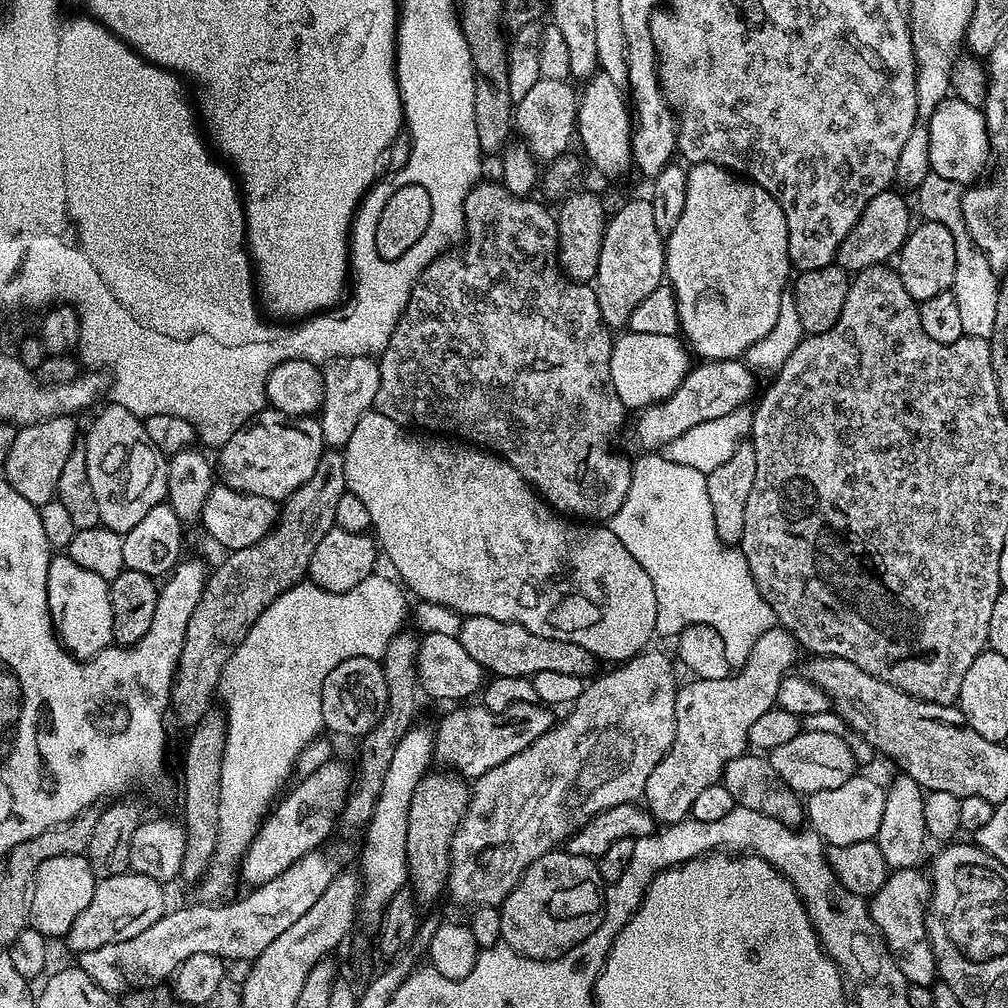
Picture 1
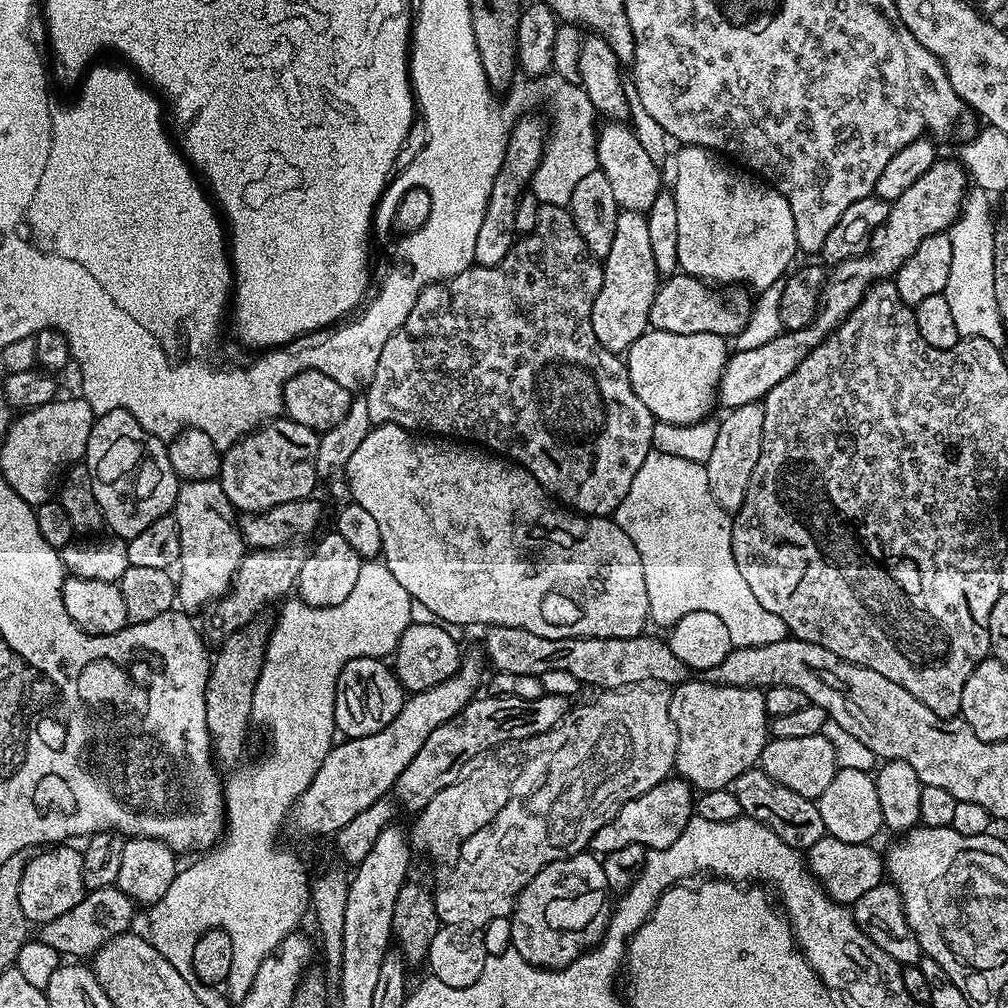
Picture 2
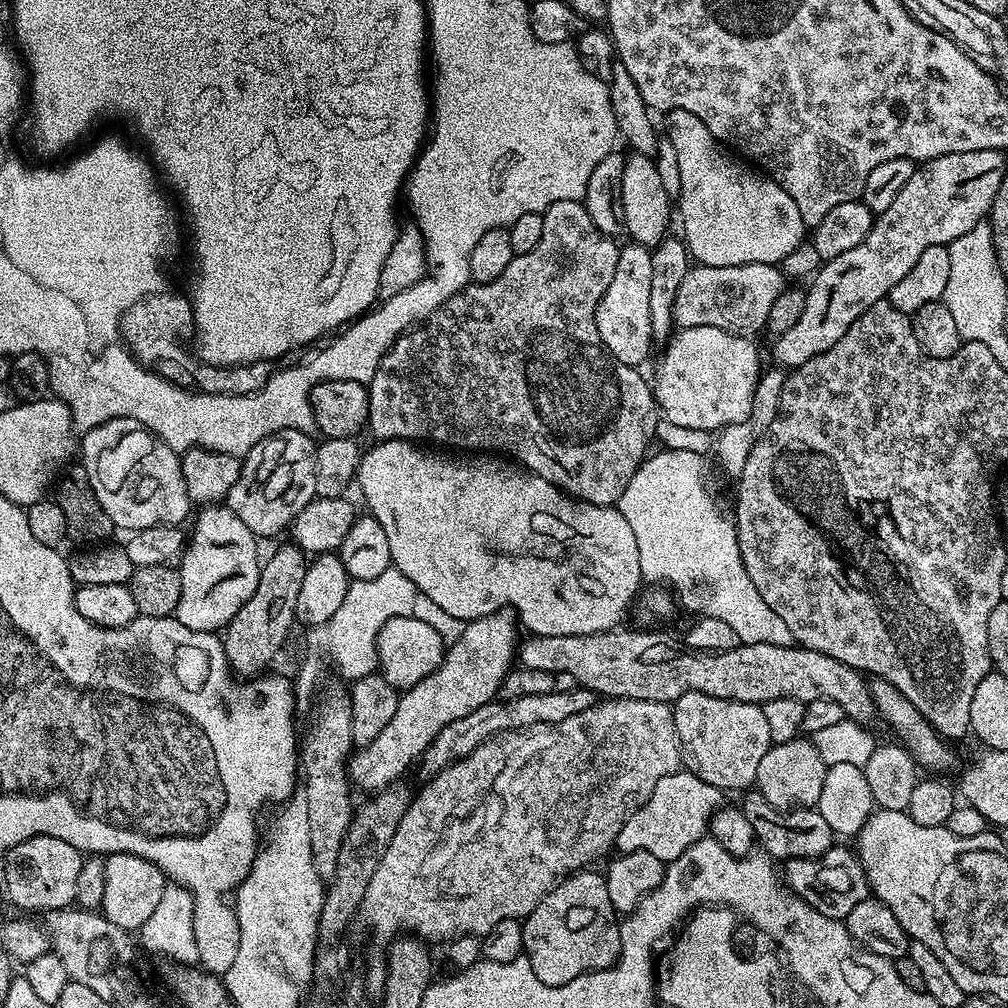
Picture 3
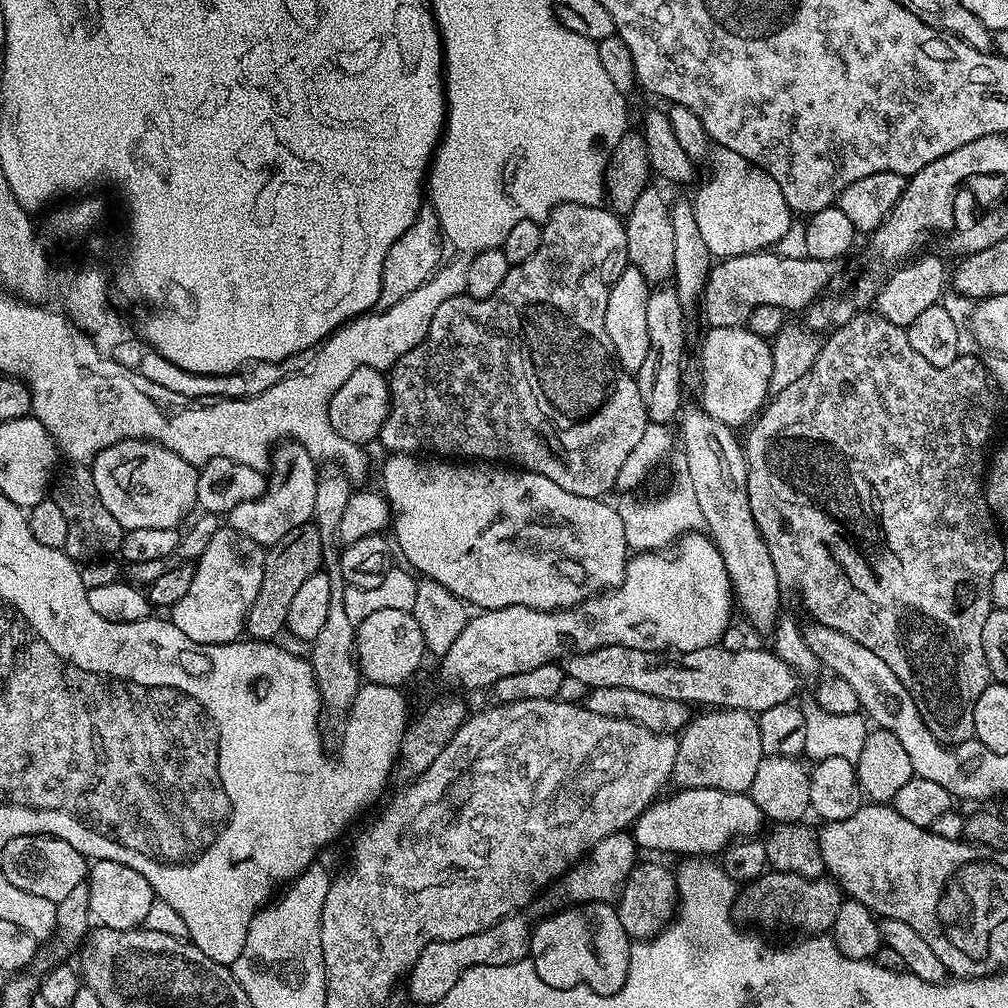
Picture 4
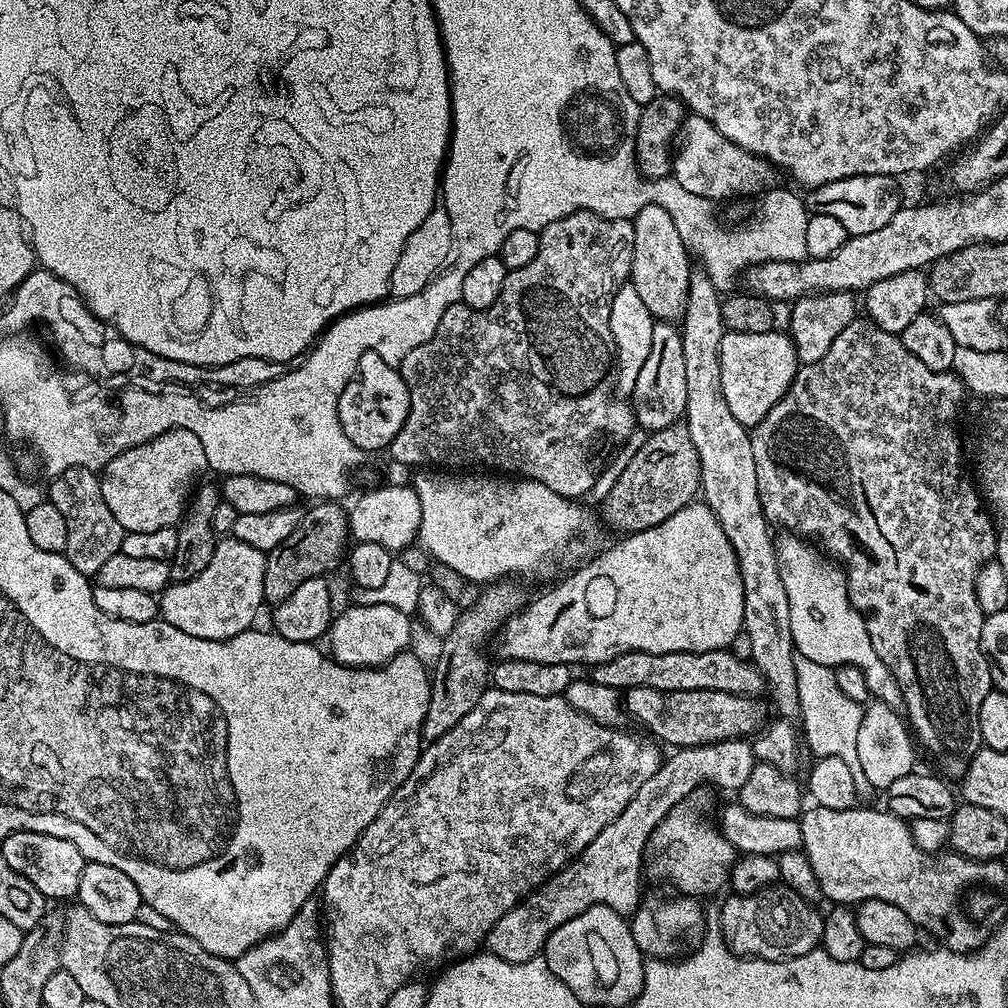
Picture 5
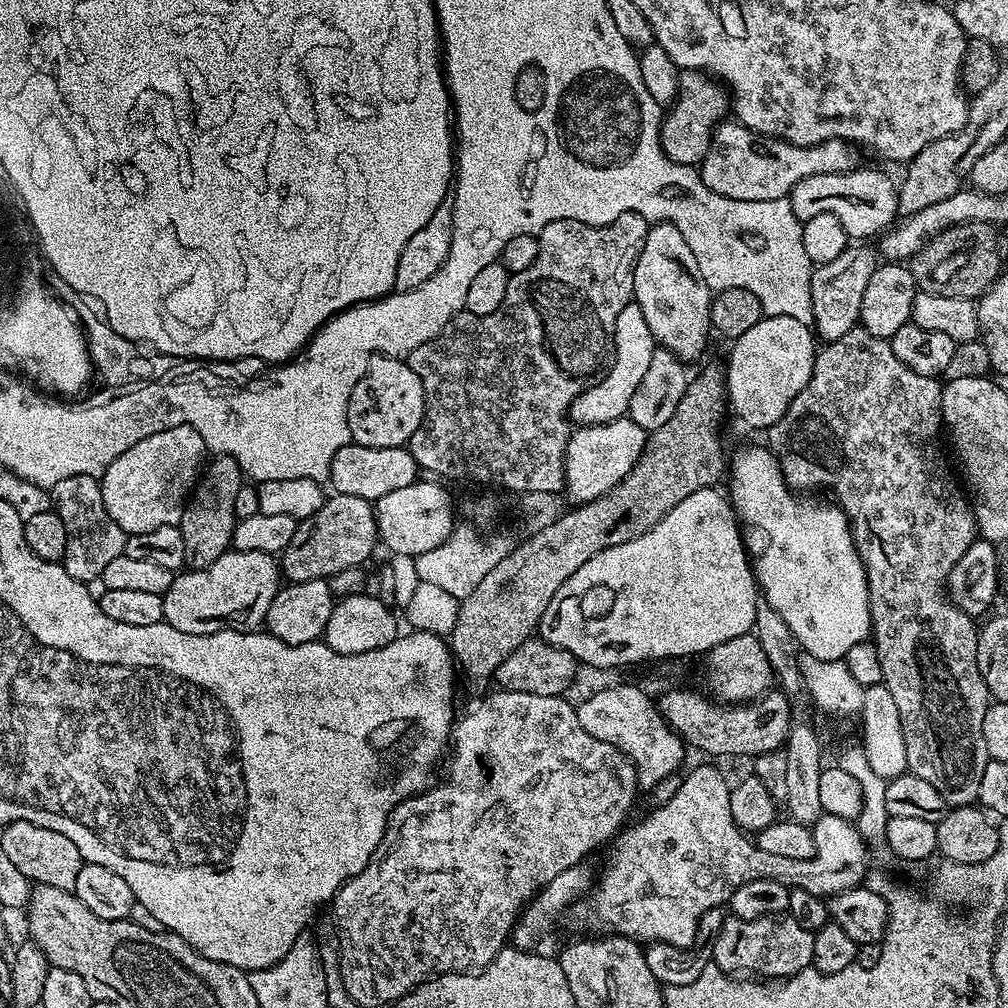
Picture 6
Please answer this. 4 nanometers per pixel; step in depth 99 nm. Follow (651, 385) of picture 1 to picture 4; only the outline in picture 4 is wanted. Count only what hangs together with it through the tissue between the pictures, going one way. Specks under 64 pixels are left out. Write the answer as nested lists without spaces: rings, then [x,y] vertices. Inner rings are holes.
[[[747,326],[709,327],[707,331],[704,341],[700,344],[698,404],[706,414],[718,418],[718,422],[736,430],[739,429],[739,424],[747,425],[764,408],[769,399],[772,345],[751,332]]]

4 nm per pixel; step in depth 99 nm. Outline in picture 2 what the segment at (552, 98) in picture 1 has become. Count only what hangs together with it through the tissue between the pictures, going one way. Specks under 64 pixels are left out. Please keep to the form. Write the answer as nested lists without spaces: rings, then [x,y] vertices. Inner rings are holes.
[[[524,114],[512,126],[512,133],[508,136],[508,146],[504,161],[490,192],[490,202],[486,206],[486,214],[478,238],[474,238],[474,261],[479,266],[498,266],[506,254],[517,242],[516,230],[516,202],[522,193],[529,187],[534,170],[542,162],[545,143],[550,135],[549,129],[540,120]]]

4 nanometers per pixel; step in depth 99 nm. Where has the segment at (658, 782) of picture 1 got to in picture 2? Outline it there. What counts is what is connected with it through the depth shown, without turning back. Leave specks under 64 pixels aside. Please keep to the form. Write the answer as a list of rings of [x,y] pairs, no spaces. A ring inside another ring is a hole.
[[[689,678],[684,683],[675,685],[671,694],[670,718],[678,730],[678,768],[684,772],[700,772],[700,792],[727,788],[736,781],[738,774],[759,765],[764,745],[770,739],[770,717],[761,689],[714,684],[707,678]]]

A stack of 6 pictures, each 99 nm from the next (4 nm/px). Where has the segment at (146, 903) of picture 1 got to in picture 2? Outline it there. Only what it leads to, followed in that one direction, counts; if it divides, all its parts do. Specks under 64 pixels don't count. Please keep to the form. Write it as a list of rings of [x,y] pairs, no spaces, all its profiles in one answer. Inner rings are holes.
[[[93,888],[80,899],[74,910],[62,914],[62,918],[39,925],[38,938],[46,946],[54,946],[54,950],[61,954],[68,955],[69,952],[72,958],[88,958],[110,938],[129,931],[133,927],[132,919],[136,911],[137,905],[120,888]]]

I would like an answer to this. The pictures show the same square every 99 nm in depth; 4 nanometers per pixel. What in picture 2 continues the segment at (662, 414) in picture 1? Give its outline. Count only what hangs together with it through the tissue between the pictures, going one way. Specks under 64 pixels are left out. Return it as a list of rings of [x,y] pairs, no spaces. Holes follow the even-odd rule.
[[[937,159],[890,204],[888,220],[880,231],[872,235],[869,251],[831,269],[832,272],[824,282],[816,317],[810,327],[793,332],[785,330],[778,338],[766,342],[766,346],[758,346],[758,350],[731,353],[718,389],[718,404],[719,407],[722,406],[721,409],[731,410],[763,401],[768,392],[774,390],[778,382],[782,382],[782,378],[790,378],[790,374],[794,374],[798,362],[802,362],[810,350],[814,350],[829,334],[836,331],[838,325],[860,305],[864,295],[877,280],[895,277],[902,262],[906,262],[906,258],[918,250],[918,242],[922,242],[922,238],[930,238],[930,234],[947,232],[951,228],[952,223],[960,217],[960,208],[970,191],[970,177],[963,164],[952,160]]]

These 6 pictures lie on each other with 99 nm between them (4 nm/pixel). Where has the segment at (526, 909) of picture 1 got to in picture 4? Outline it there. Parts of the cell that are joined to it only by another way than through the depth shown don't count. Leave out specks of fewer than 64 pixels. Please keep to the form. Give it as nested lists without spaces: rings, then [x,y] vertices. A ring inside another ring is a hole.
[[[578,904],[535,921],[528,947],[532,965],[542,982],[555,988],[584,984],[596,992],[622,990],[630,966],[632,944],[612,904]]]

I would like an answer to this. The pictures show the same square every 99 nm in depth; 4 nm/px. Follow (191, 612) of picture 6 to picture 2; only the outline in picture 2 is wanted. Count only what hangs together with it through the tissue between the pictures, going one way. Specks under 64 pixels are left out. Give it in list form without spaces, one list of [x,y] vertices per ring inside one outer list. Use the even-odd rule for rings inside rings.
[[[214,479],[183,481],[176,495],[174,515],[180,539],[179,607],[193,610],[192,608],[200,608],[203,604],[211,605],[228,593],[234,574],[246,554],[237,513],[230,498],[226,498],[226,490],[222,490],[219,479]]]

